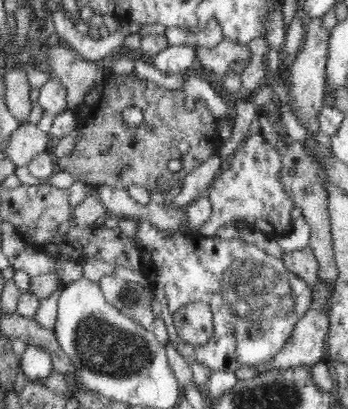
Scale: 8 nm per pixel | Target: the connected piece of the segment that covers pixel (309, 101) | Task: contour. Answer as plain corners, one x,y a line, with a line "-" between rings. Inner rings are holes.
321,17
311,18
311,23
305,25
305,45
301,45
301,53
297,53
292,57
290,65
290,103
297,119
305,129
307,129
309,137
306,139
306,149
308,151
319,151
319,142
315,140
315,135
319,133
319,111
323,109
324,88
326,87
326,63
329,59
330,37
327,31
323,31
321,27

